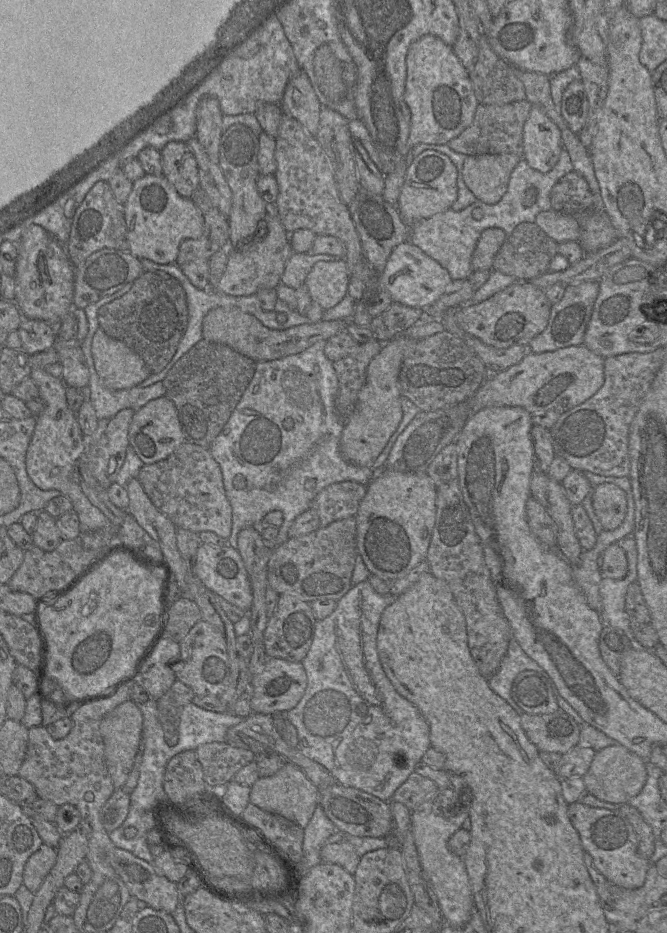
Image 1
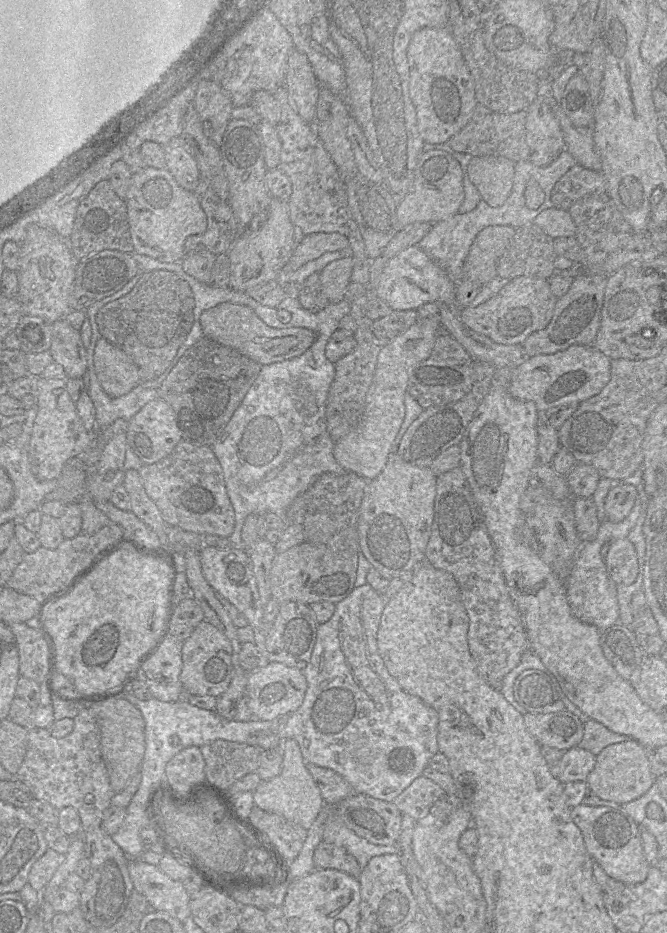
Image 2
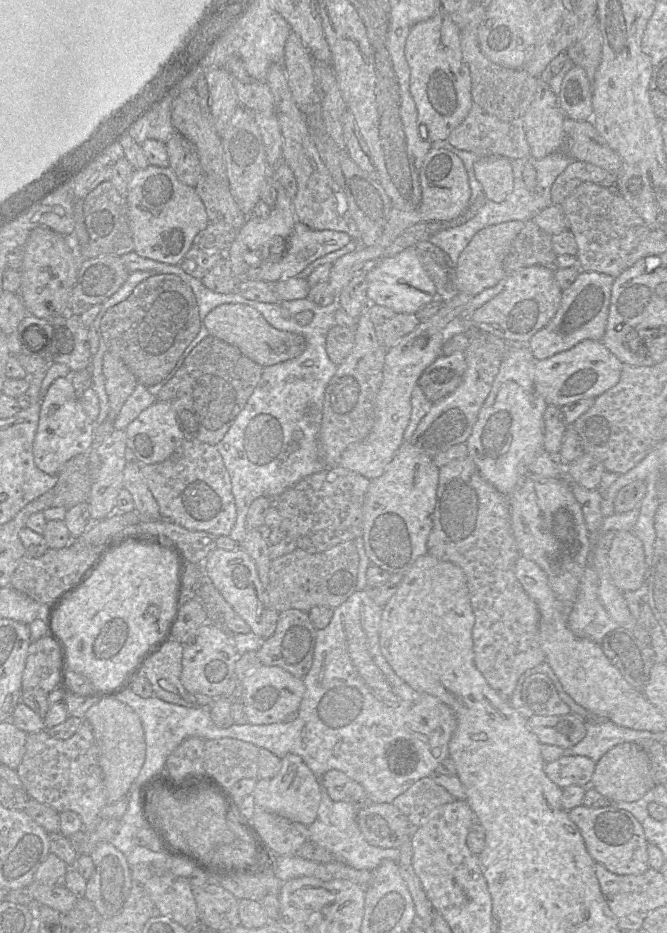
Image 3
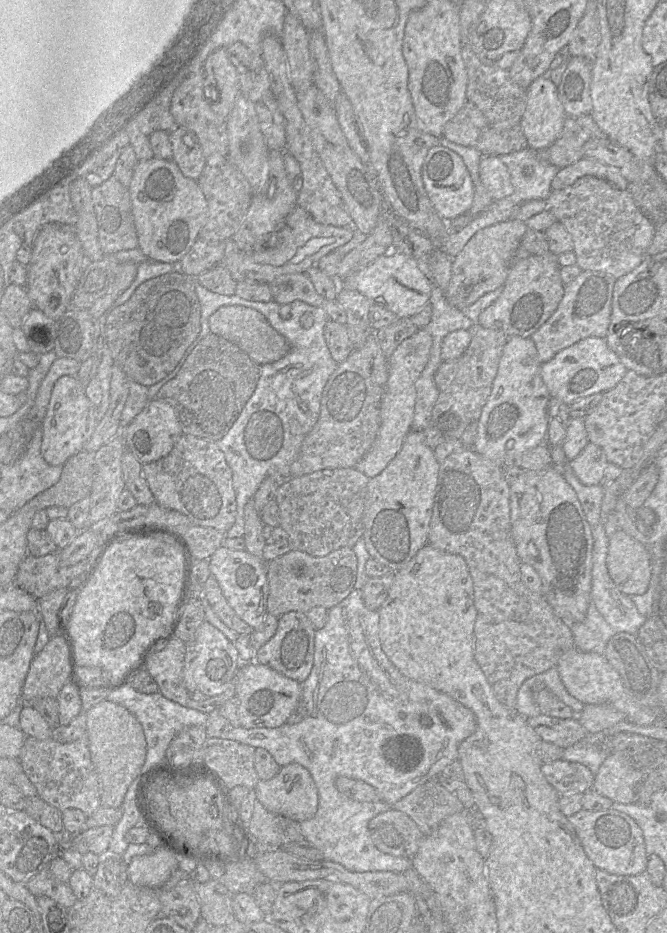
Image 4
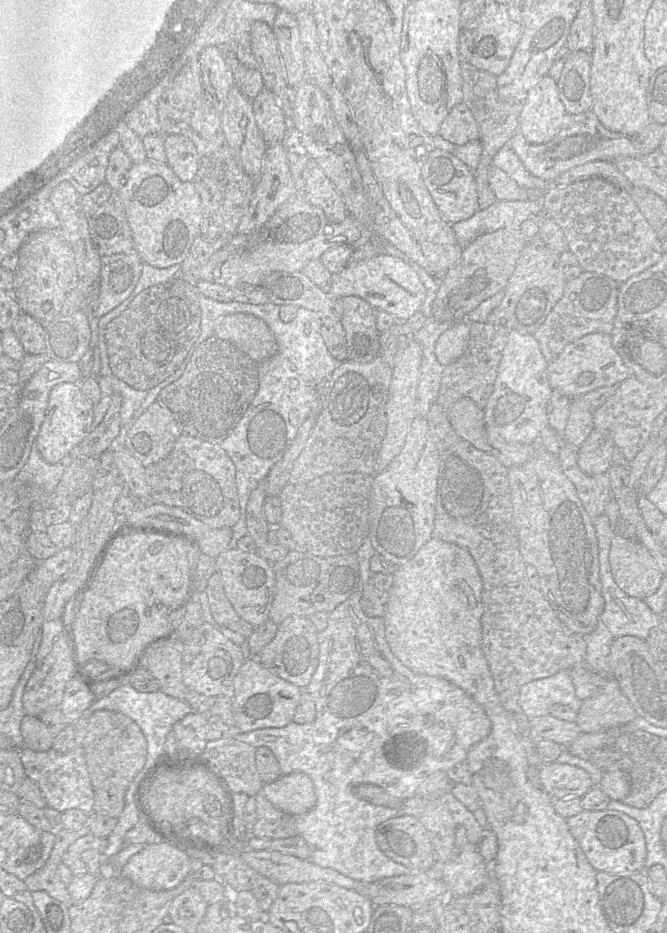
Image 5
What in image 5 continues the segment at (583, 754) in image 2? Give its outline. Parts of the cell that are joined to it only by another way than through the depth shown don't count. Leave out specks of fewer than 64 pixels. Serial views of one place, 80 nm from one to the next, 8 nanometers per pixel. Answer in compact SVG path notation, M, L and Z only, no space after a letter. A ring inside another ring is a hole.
M557 762L542 765L539 784L553 800L582 798L592 788L590 776L585 770Z

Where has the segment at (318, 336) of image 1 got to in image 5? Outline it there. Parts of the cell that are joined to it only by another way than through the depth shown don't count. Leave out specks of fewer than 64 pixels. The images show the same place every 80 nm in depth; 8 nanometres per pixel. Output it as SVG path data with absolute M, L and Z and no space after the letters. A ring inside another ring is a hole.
M234 313L216 321L215 335L247 353L261 363L273 357L278 345L269 326L260 318L247 313Z

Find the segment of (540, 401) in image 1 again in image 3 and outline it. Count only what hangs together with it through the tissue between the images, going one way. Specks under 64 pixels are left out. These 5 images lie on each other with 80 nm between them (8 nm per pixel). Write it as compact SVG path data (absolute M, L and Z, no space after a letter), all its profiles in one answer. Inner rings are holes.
M586 339L574 347L535 364L535 388L547 405L562 407L584 398L597 398L615 386L621 377L623 363L602 341Z

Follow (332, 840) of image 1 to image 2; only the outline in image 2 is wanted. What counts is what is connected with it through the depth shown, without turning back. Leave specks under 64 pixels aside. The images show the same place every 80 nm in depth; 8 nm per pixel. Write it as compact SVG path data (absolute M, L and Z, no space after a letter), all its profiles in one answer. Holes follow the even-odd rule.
M322 841L314 851L313 861L316 868L340 870L354 878L358 878L361 873L355 857L343 847L331 843Z

